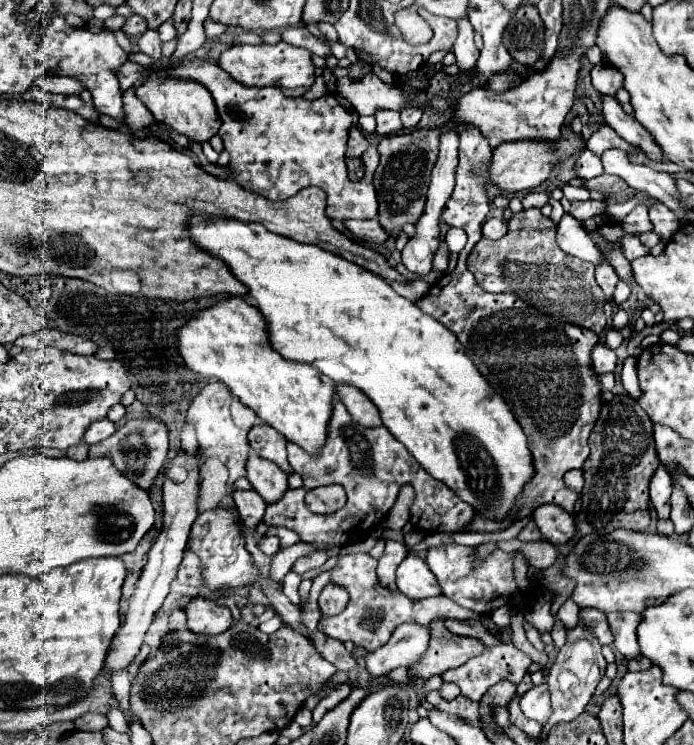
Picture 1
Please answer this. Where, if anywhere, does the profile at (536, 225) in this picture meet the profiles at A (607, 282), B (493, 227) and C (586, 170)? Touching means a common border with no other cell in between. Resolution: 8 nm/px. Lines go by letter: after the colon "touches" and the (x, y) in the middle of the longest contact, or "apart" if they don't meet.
A: touches (598, 284)
B: touches (504, 234)
C: apart

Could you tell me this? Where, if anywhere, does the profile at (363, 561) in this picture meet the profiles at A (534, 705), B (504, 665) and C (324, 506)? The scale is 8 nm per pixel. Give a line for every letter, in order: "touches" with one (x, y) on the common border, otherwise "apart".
A: apart
B: touches (465, 620)
C: apart

